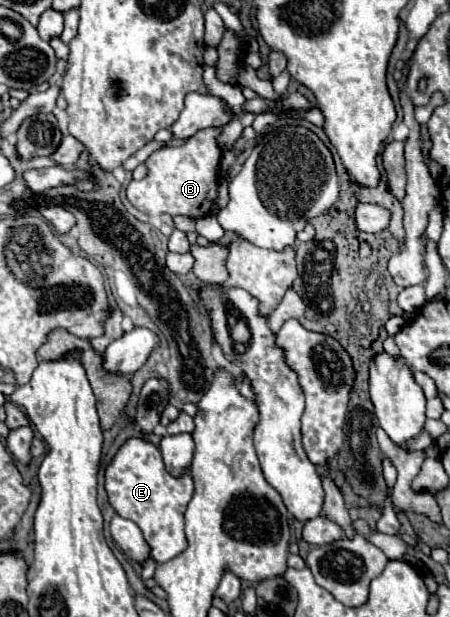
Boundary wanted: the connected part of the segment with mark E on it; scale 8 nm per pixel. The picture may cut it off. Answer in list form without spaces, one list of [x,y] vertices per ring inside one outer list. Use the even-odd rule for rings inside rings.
[[[141,438],[127,440],[105,472],[105,490],[115,512],[121,518],[133,520],[141,528],[155,562],[169,562],[185,550],[187,538],[183,532],[183,514],[195,492],[193,478],[191,474],[173,478],[165,470],[163,456],[157,446]]]

